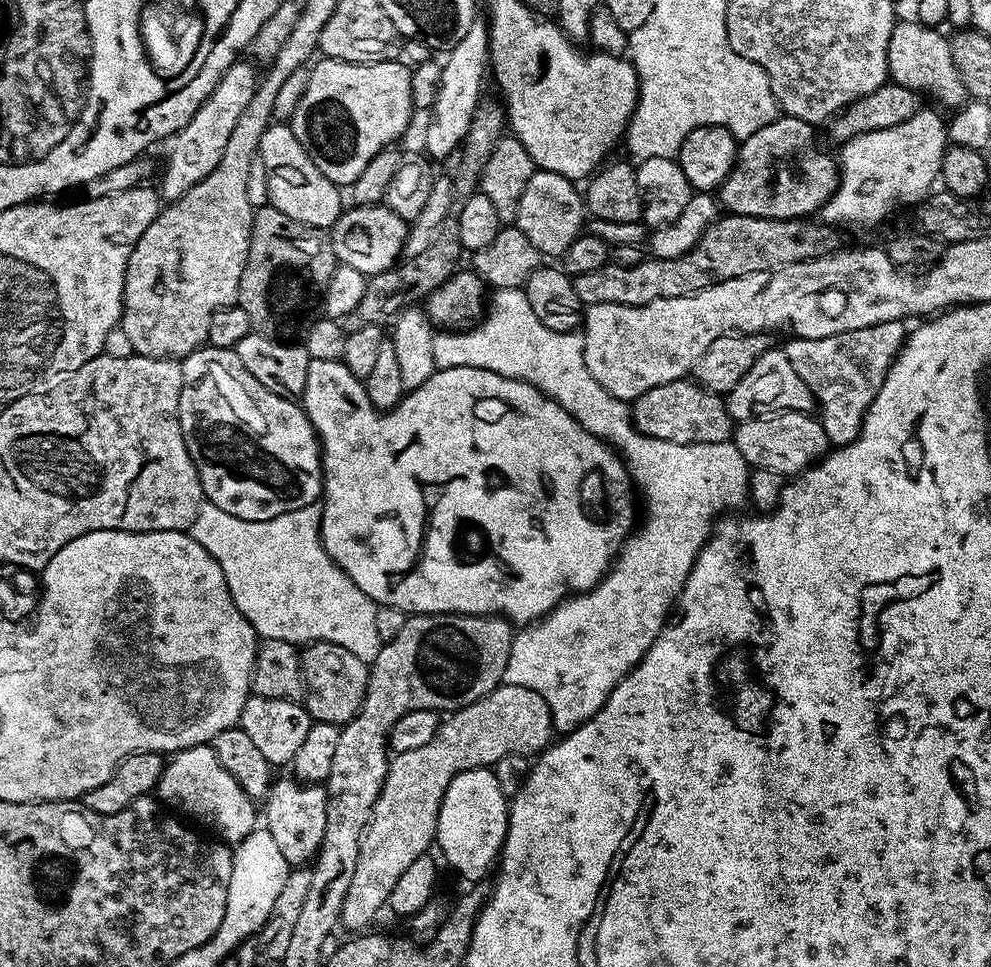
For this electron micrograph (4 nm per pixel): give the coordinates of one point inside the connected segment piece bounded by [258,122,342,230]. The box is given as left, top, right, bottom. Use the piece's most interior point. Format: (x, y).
(295, 186)

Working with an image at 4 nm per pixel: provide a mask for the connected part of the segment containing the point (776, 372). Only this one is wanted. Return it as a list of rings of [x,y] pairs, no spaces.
[[[776,346],[763,352],[758,362],[754,362],[754,366],[750,366],[746,374],[742,374],[739,382],[726,393],[726,403],[728,413],[734,418],[755,418],[778,412],[811,413],[817,407],[810,386],[802,382],[798,374],[794,374],[794,366],[790,366],[790,358],[786,358],[786,354]]]

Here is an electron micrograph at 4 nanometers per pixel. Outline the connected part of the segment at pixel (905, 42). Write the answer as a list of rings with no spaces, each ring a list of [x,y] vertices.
[[[915,18],[901,19],[896,23],[888,47],[888,75],[891,83],[906,86],[925,97],[933,96],[938,103],[945,104],[948,110],[955,110],[969,99],[969,95],[954,66],[952,41],[940,31],[939,27],[927,28]]]

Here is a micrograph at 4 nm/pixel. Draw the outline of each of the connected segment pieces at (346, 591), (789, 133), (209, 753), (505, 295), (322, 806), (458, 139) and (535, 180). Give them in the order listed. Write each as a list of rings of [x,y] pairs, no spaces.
[[[205,502],[198,510],[198,518],[192,523],[190,535],[208,551],[222,566],[226,574],[226,586],[234,606],[254,626],[260,640],[281,640],[297,646],[307,646],[315,641],[334,642],[370,662],[378,654],[382,641],[378,638],[378,629],[374,623],[377,604],[372,601],[330,558],[324,548],[324,539],[320,536],[322,508],[319,503],[311,504],[278,518],[250,522],[218,510],[218,506]]]
[[[777,115],[762,130],[754,130],[737,147],[736,161],[730,174],[718,189],[718,204],[725,213],[733,216],[753,216],[771,220],[800,220],[808,218],[811,212],[819,213],[824,203],[836,193],[840,184],[840,166],[835,155],[832,156],[816,141],[817,129],[802,118]]]
[[[208,744],[184,748],[181,752],[175,753],[164,765],[164,773],[156,784],[155,795],[165,805],[173,804],[168,806],[173,809],[181,808],[182,811],[205,820],[217,832],[213,833],[221,841],[232,846],[239,844],[242,838],[246,838],[246,834],[254,827],[253,801],[249,800],[242,786],[238,786],[238,782],[230,778],[226,766],[218,762],[216,751]]]
[[[498,288],[491,293],[482,319],[463,330],[435,333],[434,362],[437,369],[477,368],[494,370],[496,376],[533,384],[549,400],[557,400],[567,411],[572,400],[596,400],[598,382],[586,370],[584,338],[579,331],[559,332],[538,322],[523,288]]]
[[[295,778],[277,779],[273,783],[264,808],[264,820],[268,833],[290,866],[304,866],[315,861],[326,834],[327,791],[319,784],[302,784]]]
[[[487,19],[473,20],[470,30],[466,30],[466,35],[462,37],[462,42],[458,42],[458,46],[451,48],[447,56],[448,61],[445,59],[442,64],[442,82],[438,90],[438,98],[430,110],[432,121],[424,132],[424,144],[428,147],[429,157],[448,155],[451,157],[459,149],[464,136],[468,133],[470,118],[482,99],[480,83],[483,82],[484,76],[486,80],[486,73],[490,68]]]
[[[533,171],[526,190],[518,202],[518,214],[514,226],[526,234],[526,239],[540,252],[541,257],[563,257],[564,252],[580,235],[586,224],[585,197],[581,189],[562,174]]]

